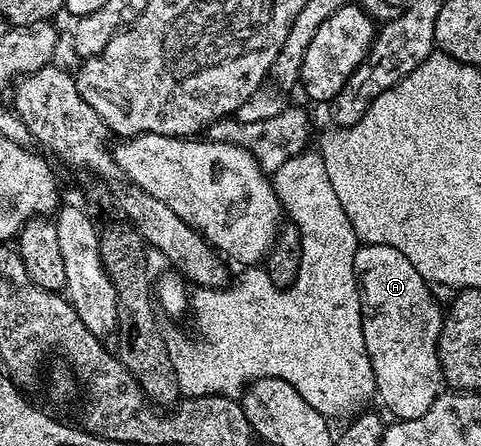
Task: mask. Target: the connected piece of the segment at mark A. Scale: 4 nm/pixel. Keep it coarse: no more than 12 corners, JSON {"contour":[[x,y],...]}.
{"contour":[[361,244],[375,394],[421,418],[442,391],[443,308],[416,265]]}

